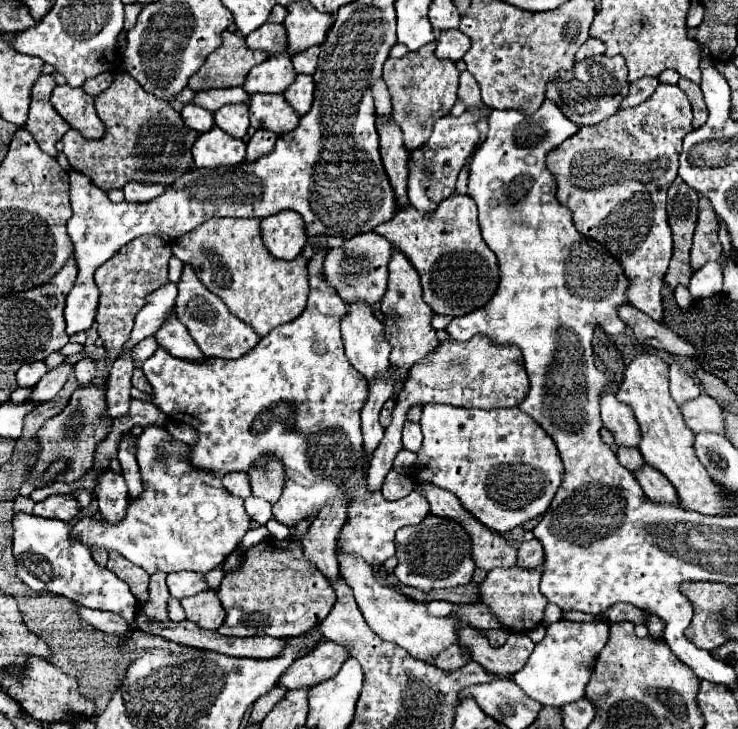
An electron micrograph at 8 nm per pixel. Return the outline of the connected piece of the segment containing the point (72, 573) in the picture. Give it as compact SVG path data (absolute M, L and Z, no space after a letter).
M16 513L12 517L14 541L12 553L16 559L16 575L34 591L50 591L72 599L78 605L112 611L122 615L128 623L136 619L136 599L126 587L126 581L118 579L108 567L98 565L92 559L92 553L82 543L70 541L70 525L62 521L52 521L36 515Z

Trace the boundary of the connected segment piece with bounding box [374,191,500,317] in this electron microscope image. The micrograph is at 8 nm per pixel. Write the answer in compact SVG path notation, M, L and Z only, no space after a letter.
M454 191L448 199L444 199L436 207L436 211L426 213L426 215L420 213L416 207L406 205L388 223L378 225L374 231L384 235L402 255L408 257L408 261L414 265L414 269L420 275L420 283L422 283L422 289L424 289L424 301L438 315L460 317L460 315L472 313L472 311L484 307L492 299L496 289L498 289L500 273L498 273L496 255L480 239L480 227L478 227L478 217L476 217L476 203L468 195L460 195L458 191Z

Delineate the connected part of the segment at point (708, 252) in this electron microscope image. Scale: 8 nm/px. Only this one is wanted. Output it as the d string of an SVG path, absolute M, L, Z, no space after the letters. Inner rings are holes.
M700 197L698 223L694 231L694 241L690 249L690 265L692 271L698 271L704 263L716 261L722 257L722 245L718 241L718 217L710 207L710 201Z

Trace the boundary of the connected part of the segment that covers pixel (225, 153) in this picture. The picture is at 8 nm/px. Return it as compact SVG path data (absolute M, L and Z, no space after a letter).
M212 127L210 131L202 133L194 147L192 147L196 167L224 167L224 165L238 165L246 157L246 143L224 133L220 127Z

